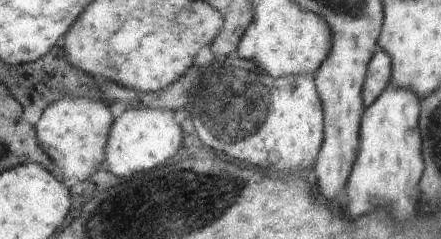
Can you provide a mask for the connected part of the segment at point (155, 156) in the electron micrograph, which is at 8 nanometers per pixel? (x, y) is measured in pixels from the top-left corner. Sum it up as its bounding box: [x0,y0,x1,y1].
[104,108,183,177]

